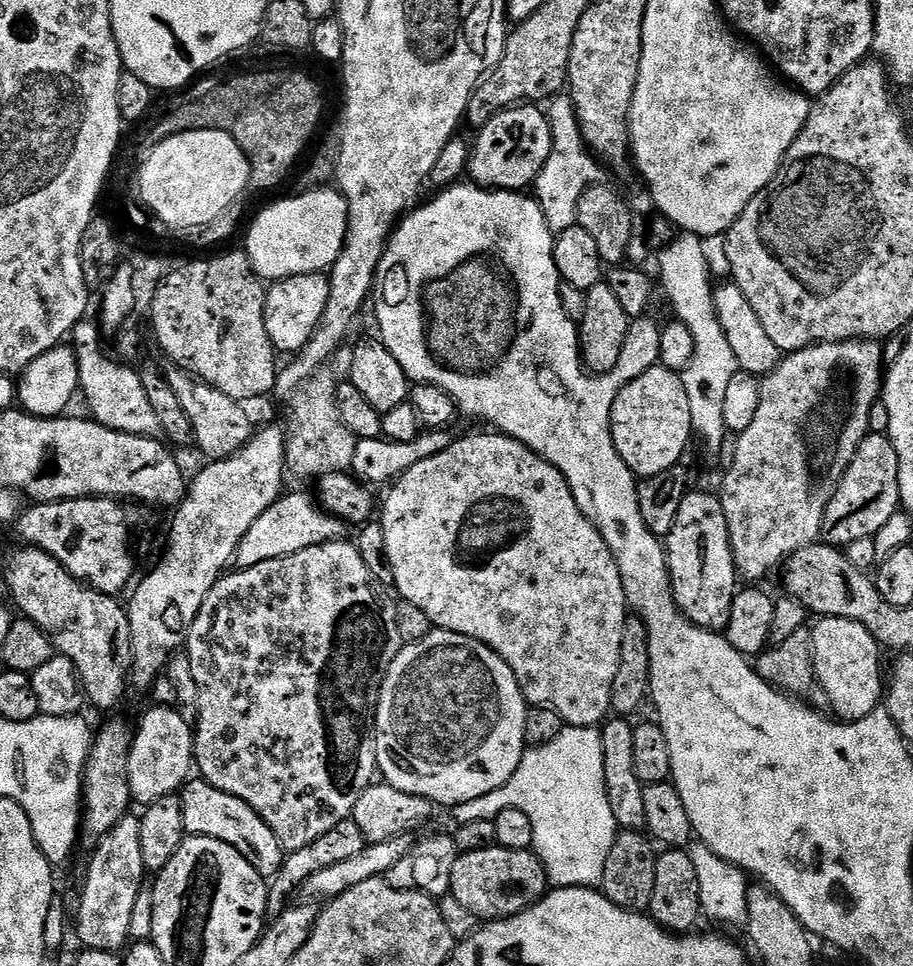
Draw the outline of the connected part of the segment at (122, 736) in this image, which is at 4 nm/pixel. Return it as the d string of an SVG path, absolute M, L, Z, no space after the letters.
M112 720L101 732L95 733L88 761L84 764L84 786L82 789L82 828L93 838L99 838L118 826L123 816L129 815L133 807L128 773L128 755L132 749L133 729L120 720Z

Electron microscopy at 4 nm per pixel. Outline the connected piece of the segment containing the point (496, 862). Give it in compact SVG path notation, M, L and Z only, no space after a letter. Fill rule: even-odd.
M499 846L459 853L454 862L454 874L450 874L450 886L450 895L458 898L480 922L510 918L537 904L550 891L544 864L535 851L506 850Z

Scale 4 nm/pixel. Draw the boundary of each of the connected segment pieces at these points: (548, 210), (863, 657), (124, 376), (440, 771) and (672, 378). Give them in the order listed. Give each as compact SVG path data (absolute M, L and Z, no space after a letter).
M571 95L553 96L547 105L546 115L550 122L552 149L550 158L546 158L546 166L542 166L536 179L534 199L540 203L540 209L550 230L553 234L559 234L567 228L577 227L578 198L586 189L603 185L607 181L604 179L607 178L609 169L588 151L588 146L580 133L580 123Z
M825 616L815 621L816 628L811 629L812 633L812 657L816 667L816 677L822 686L822 690L828 696L828 704L833 708L835 715L841 721L851 722L854 720L865 720L871 712L877 711L879 702L882 700L882 693L886 688L885 677L880 677L880 652L881 645L870 634L866 626L854 622L850 618L834 618Z
M85 318L76 324L70 337L70 344L76 355L79 372L79 391L85 396L97 424L120 433L133 433L135 436L155 437L160 431L156 413L142 386L139 371L124 362L110 360L99 347L102 330L92 318Z
M433 630L422 642L404 644L394 658L386 678L382 682L380 701L376 707L376 767L383 783L394 786L406 794L418 794L432 801L433 805L445 804L448 810L455 809L462 802L474 802L474 798L482 798L482 794L490 794L490 790L498 790L518 770L518 762L522 762L526 751L524 731L526 730L526 714L529 705L524 698L524 691L516 681L510 666L497 652L490 650L482 642L474 638L466 638L462 634Z
M657 366L646 370L634 382L630 382L618 394L612 407L612 437L614 446L626 462L633 476L643 478L662 474L662 470L670 470L681 463L684 451L688 448L688 439L693 439L692 423L690 422L690 401L686 398L686 386L682 386L680 373L671 372L670 369Z

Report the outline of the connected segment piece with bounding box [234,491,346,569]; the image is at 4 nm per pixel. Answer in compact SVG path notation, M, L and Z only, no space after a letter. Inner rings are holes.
M292 492L281 495L262 514L246 535L242 542L238 542L238 550L234 557L237 569L258 566L258 562L270 562L274 558L282 558L290 554L298 554L298 550L306 550L315 544L325 544L330 540L339 540L345 535L346 525L344 521L324 511L315 499L312 500L304 492ZM289 495L289 496L288 496Z

